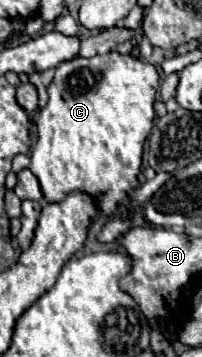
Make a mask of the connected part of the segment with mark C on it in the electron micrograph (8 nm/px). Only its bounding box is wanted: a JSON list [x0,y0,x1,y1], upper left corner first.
[30,51,160,215]

